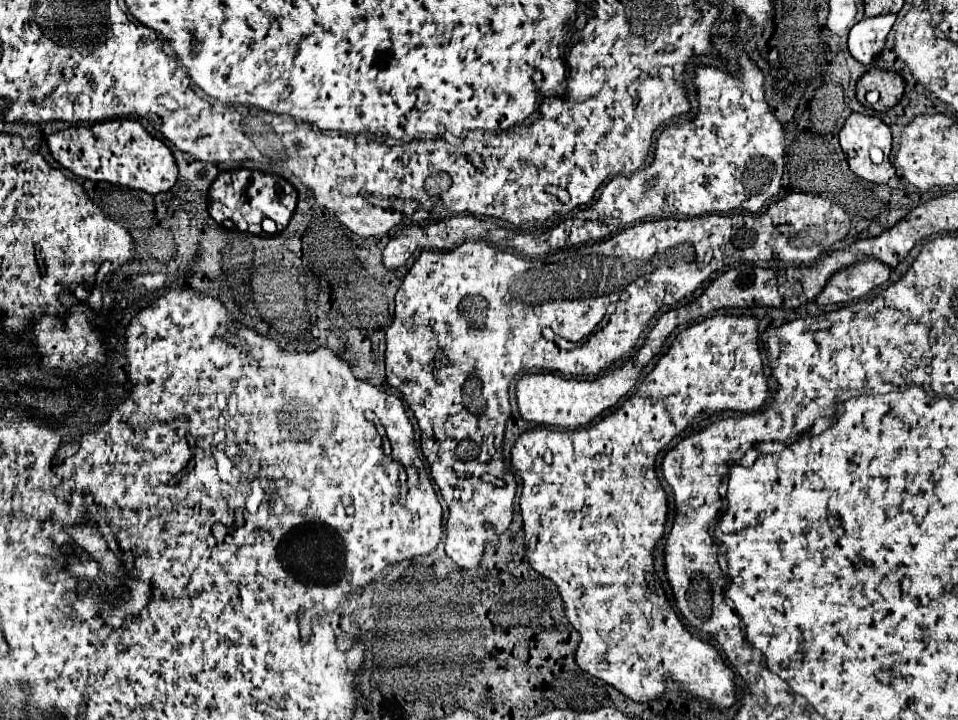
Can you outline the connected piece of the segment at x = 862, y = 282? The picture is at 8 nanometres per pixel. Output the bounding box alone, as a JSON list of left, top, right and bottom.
[815,258,891,304]

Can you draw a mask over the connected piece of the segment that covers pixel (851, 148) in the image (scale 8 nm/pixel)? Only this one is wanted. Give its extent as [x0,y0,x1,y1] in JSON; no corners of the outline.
[839,114,895,184]

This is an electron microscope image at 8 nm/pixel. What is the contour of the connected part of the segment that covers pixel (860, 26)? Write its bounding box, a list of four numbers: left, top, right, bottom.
[849,16,895,66]

